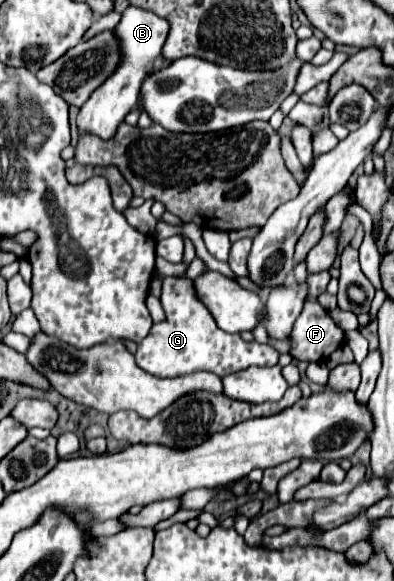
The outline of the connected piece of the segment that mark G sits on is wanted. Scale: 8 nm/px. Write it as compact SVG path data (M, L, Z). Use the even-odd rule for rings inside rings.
M164 277L160 299L166 319L152 325L148 337L138 345L136 351L136 365L146 373L154 377L178 377L196 371L212 371L218 377L224 377L252 365L272 367L278 363L278 351L270 345L244 341L240 335L224 333L216 325L210 311L194 295L194 285L190 279Z

